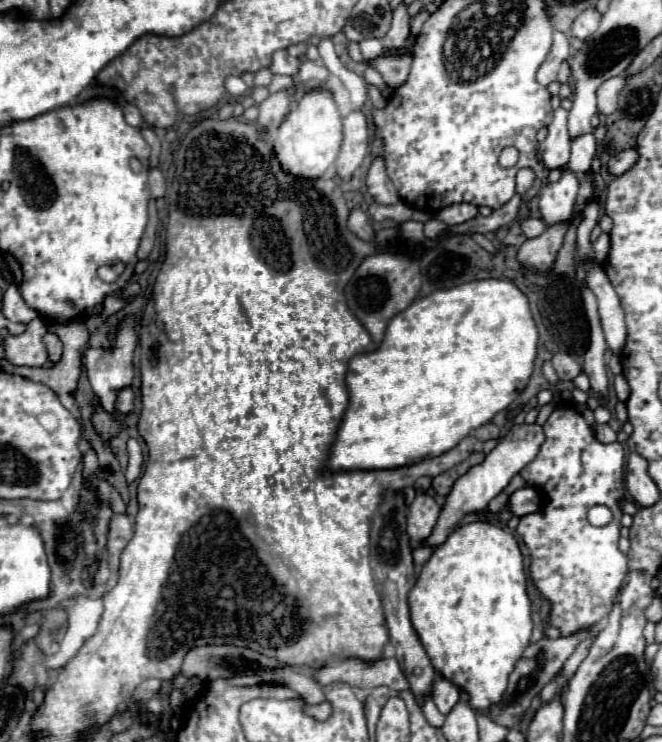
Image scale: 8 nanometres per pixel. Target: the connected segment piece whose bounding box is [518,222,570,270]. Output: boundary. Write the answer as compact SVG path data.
M558 222L558 224L546 226L546 230L540 236L526 240L520 246L518 260L532 270L548 270L556 260L556 254L562 246L562 240L568 228L570 228L570 222Z

